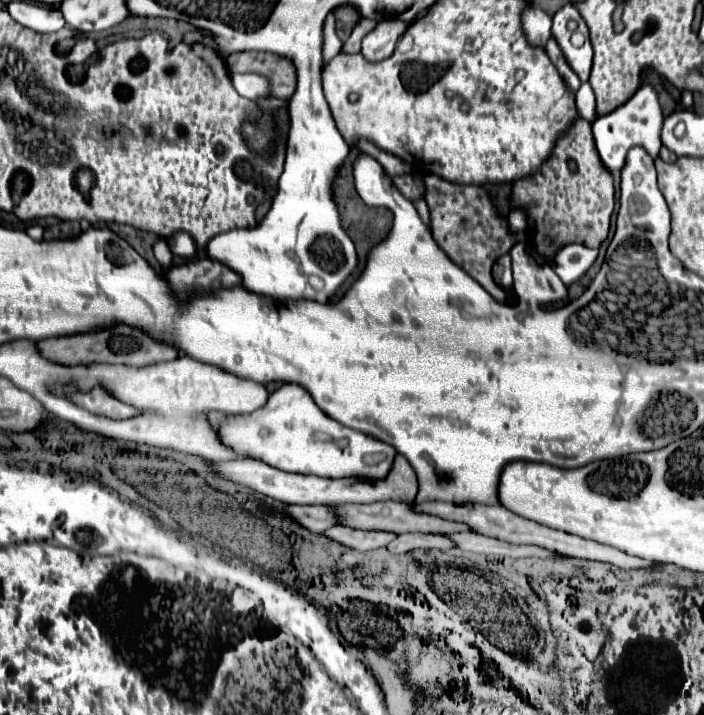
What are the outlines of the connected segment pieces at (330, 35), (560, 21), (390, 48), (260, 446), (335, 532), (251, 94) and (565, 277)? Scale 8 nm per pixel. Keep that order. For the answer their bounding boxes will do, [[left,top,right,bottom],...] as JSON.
[[325,12,343,63],[553,3,593,83],[361,19,411,61],[207,383,397,479],[325,525,397,551],[233,73,269,101],[551,243,597,285]]

